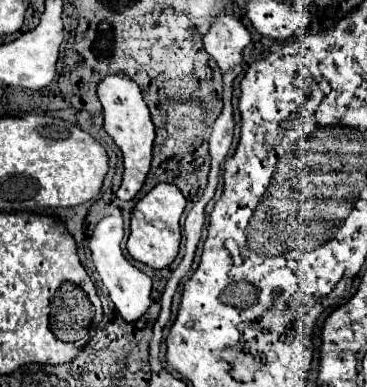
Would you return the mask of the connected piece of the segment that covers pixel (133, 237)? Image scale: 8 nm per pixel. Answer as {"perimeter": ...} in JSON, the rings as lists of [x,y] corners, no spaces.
{"perimeter":[[[160,182],[156,184],[144,198],[140,198],[132,210],[132,226],[130,226],[130,238],[128,238],[128,254],[150,266],[150,268],[166,268],[172,264],[172,260],[178,254],[180,246],[180,216],[184,212],[186,198],[174,184]]]}

